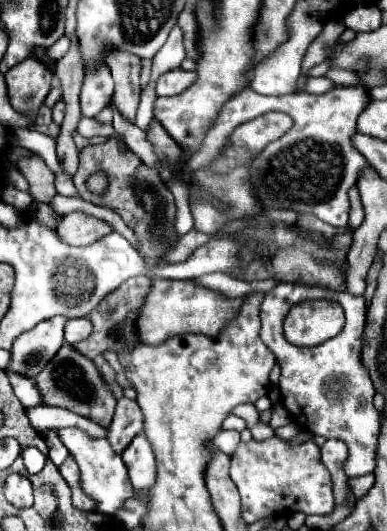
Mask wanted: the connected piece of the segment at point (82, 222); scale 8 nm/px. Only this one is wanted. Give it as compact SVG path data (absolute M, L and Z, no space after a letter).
M69 213L57 227L59 239L67 245L91 245L111 231L113 229L105 221L99 221L85 213Z

